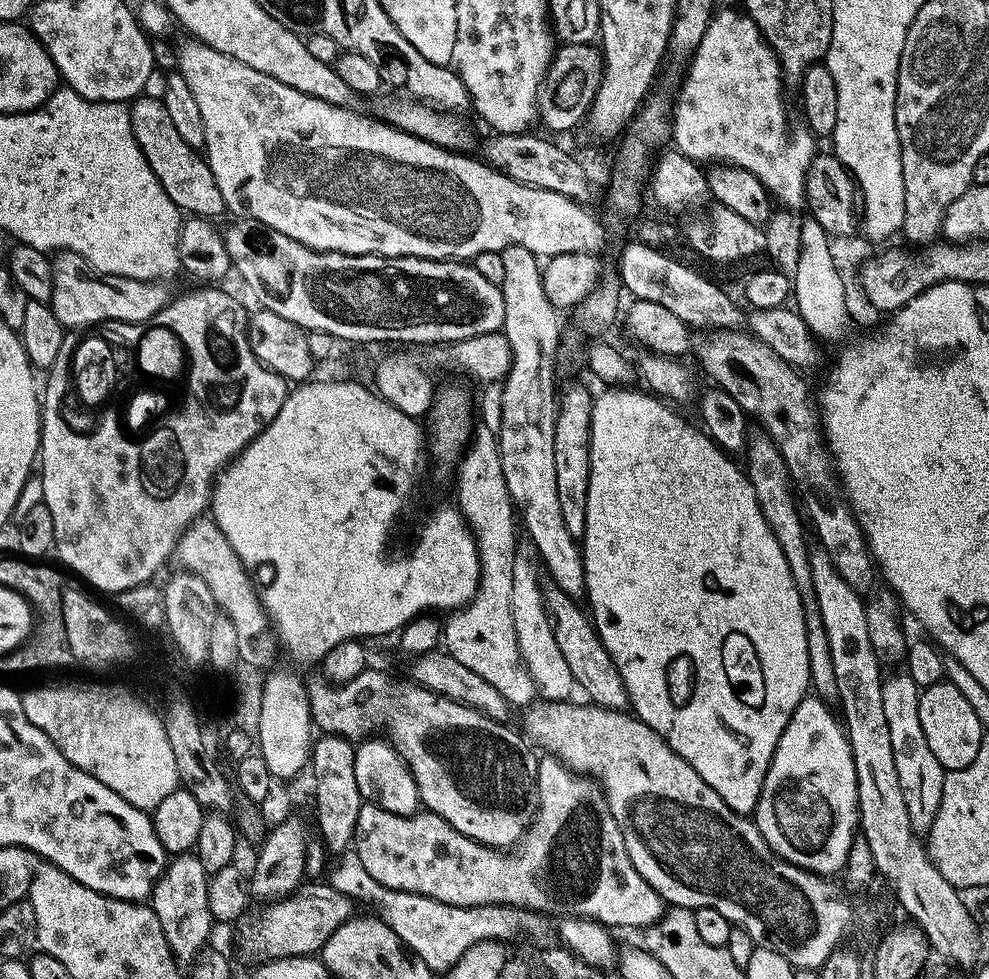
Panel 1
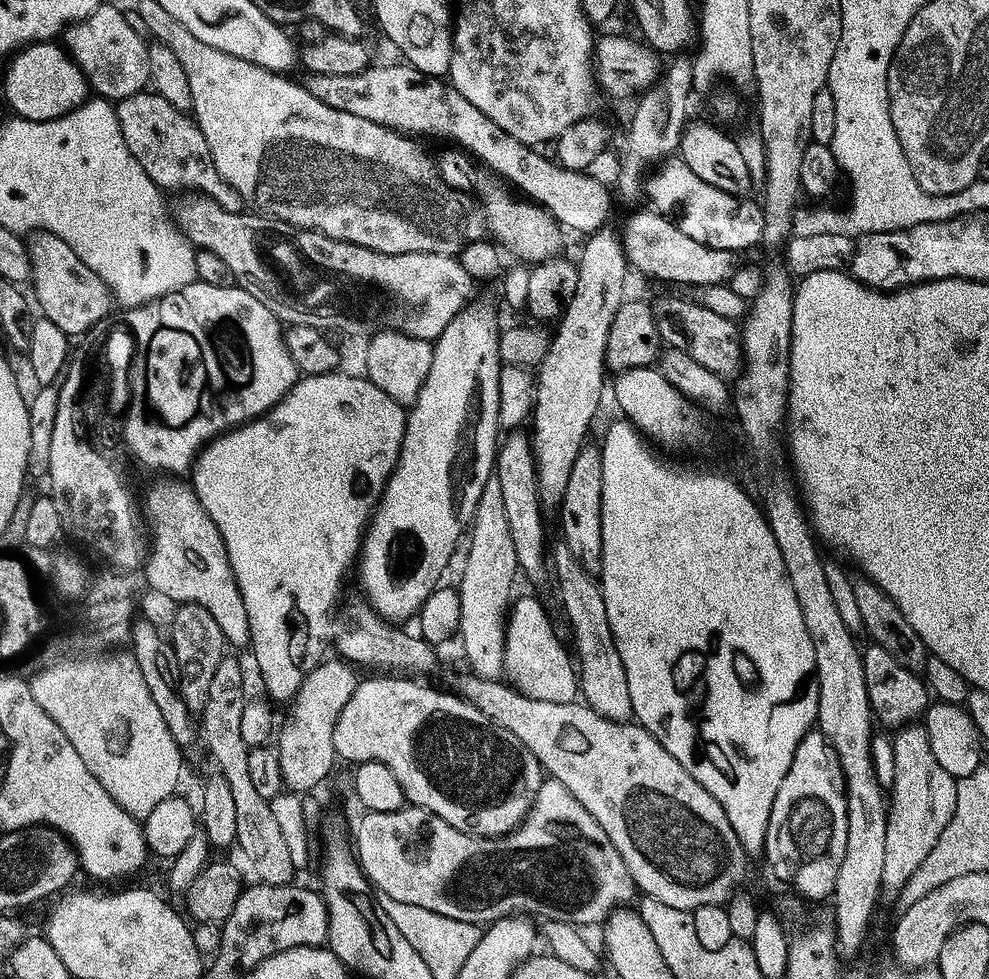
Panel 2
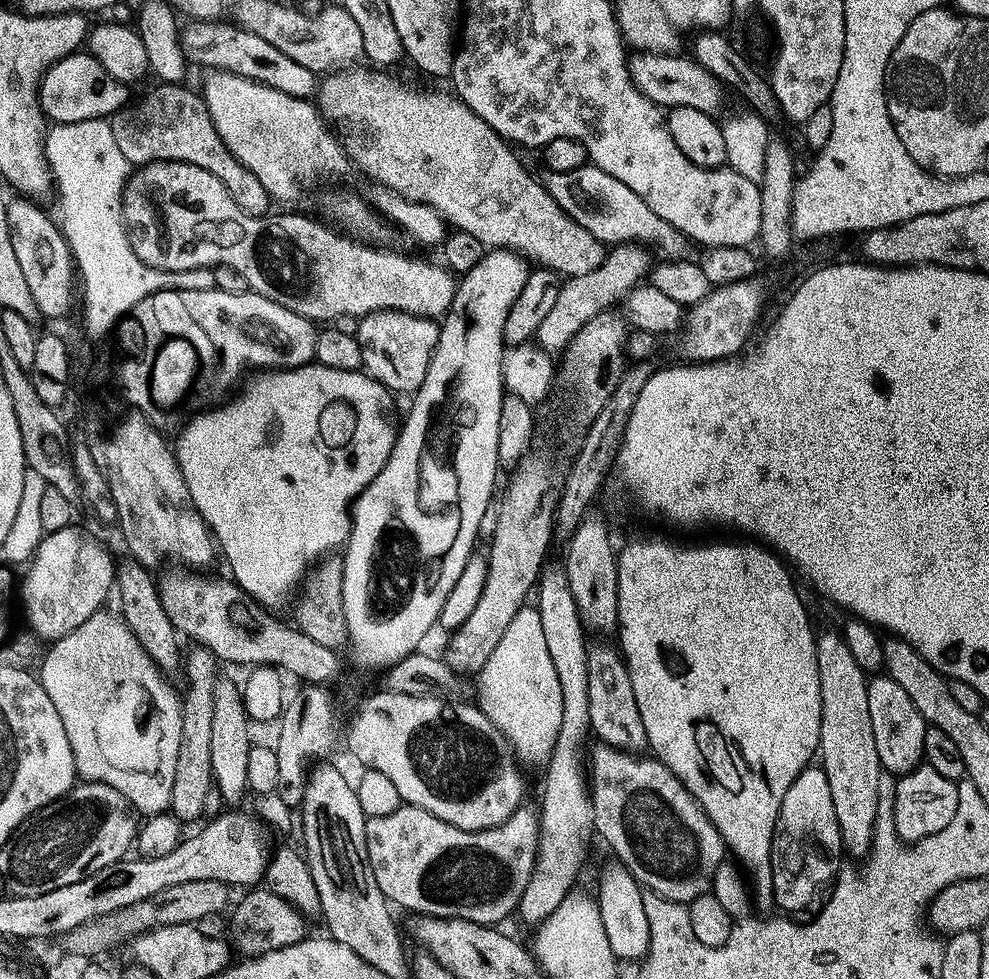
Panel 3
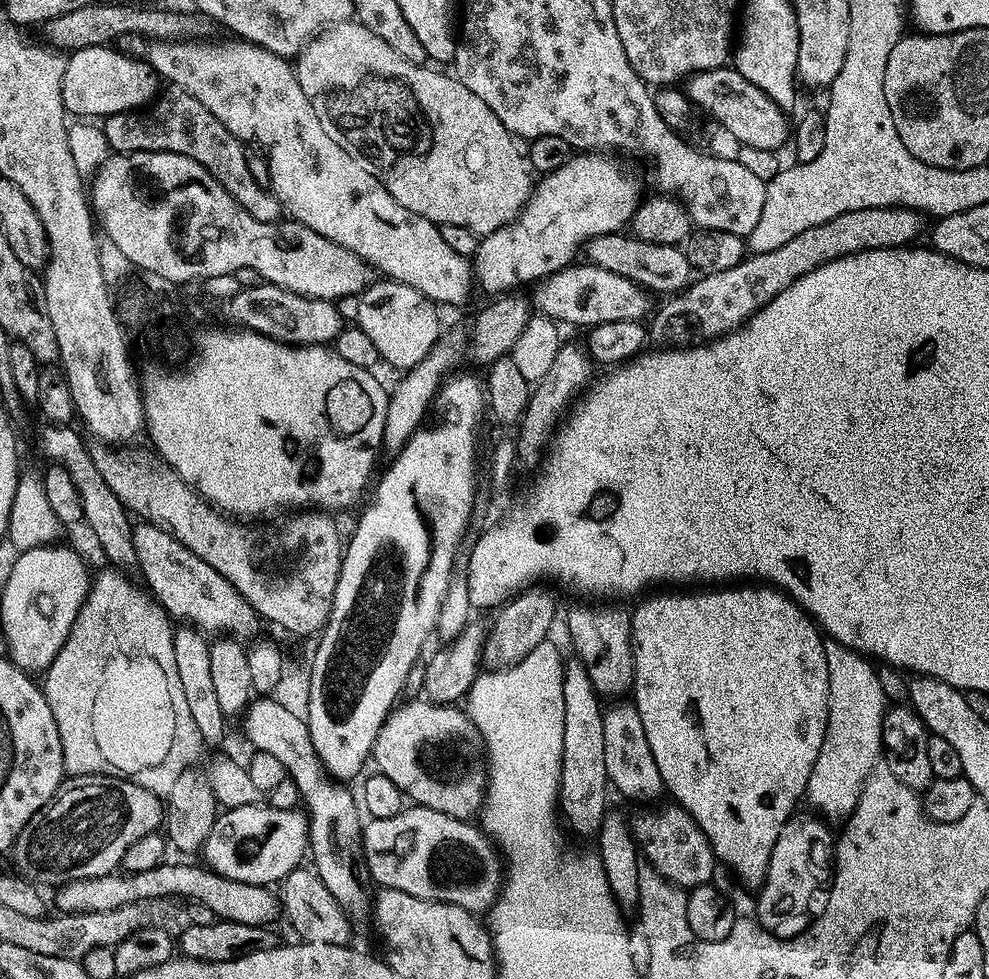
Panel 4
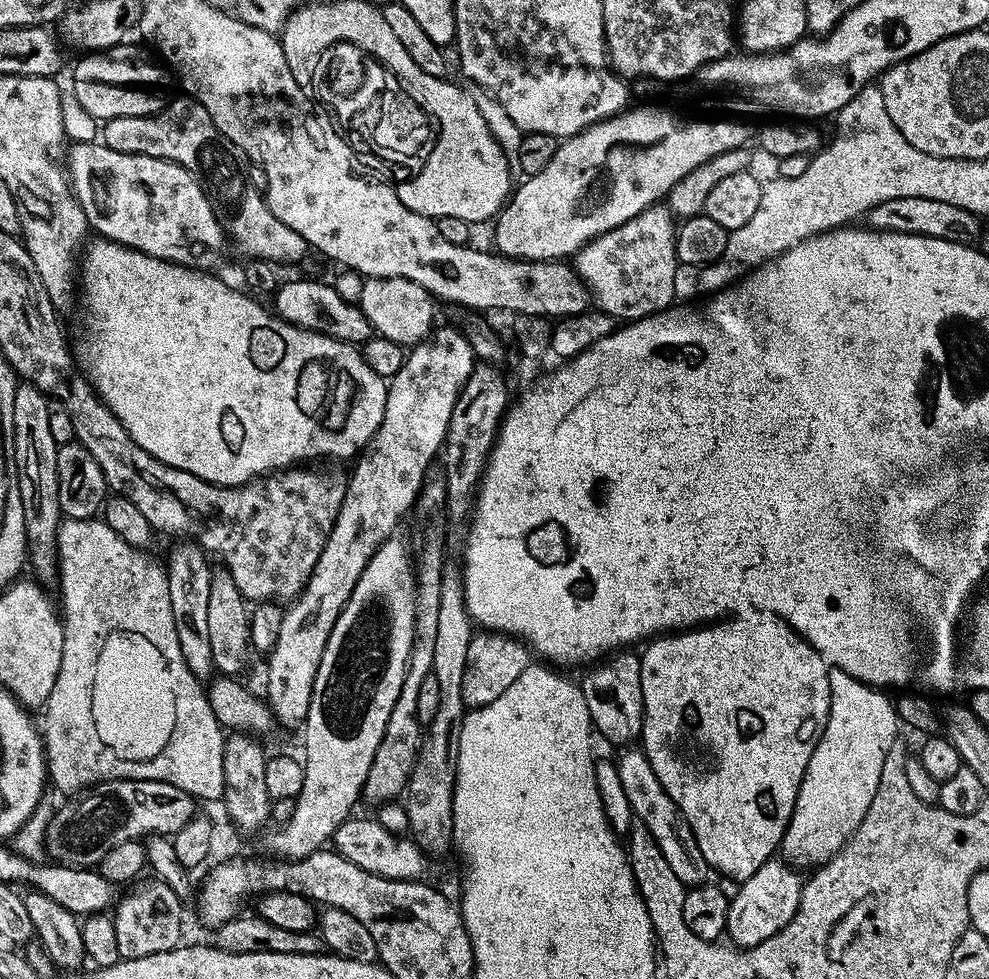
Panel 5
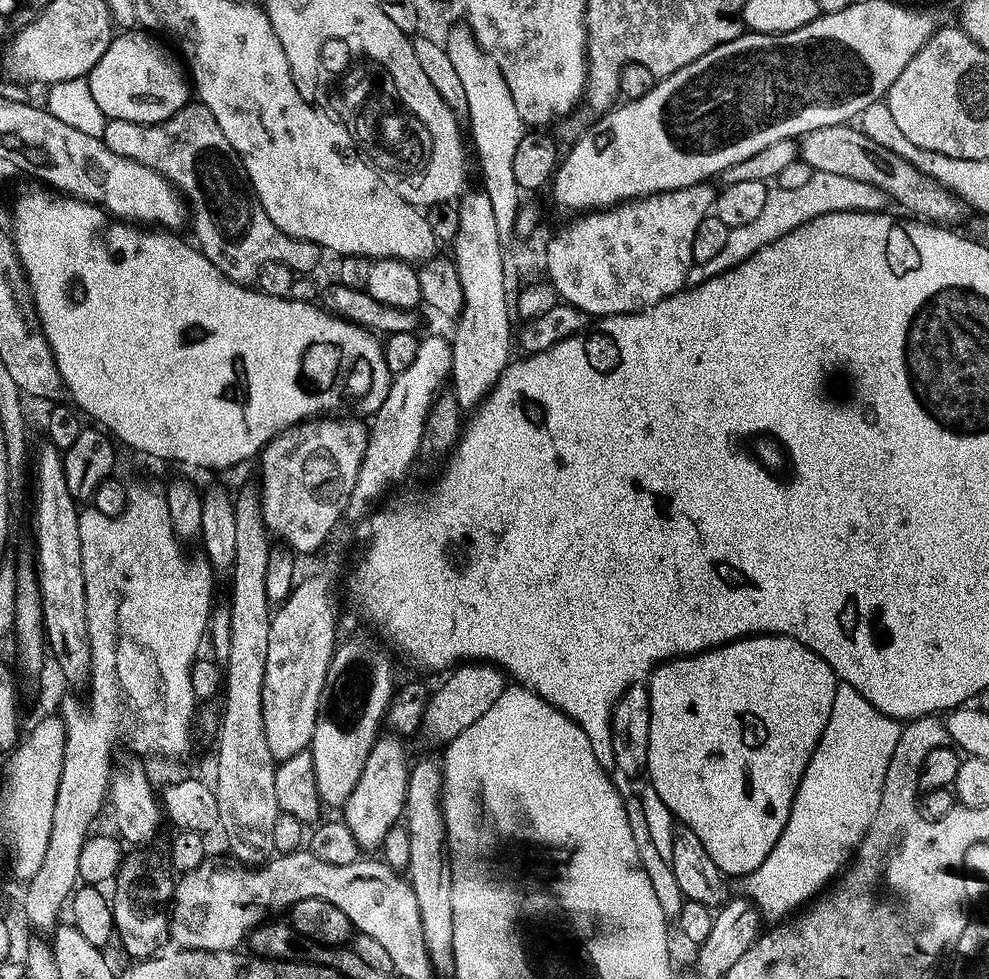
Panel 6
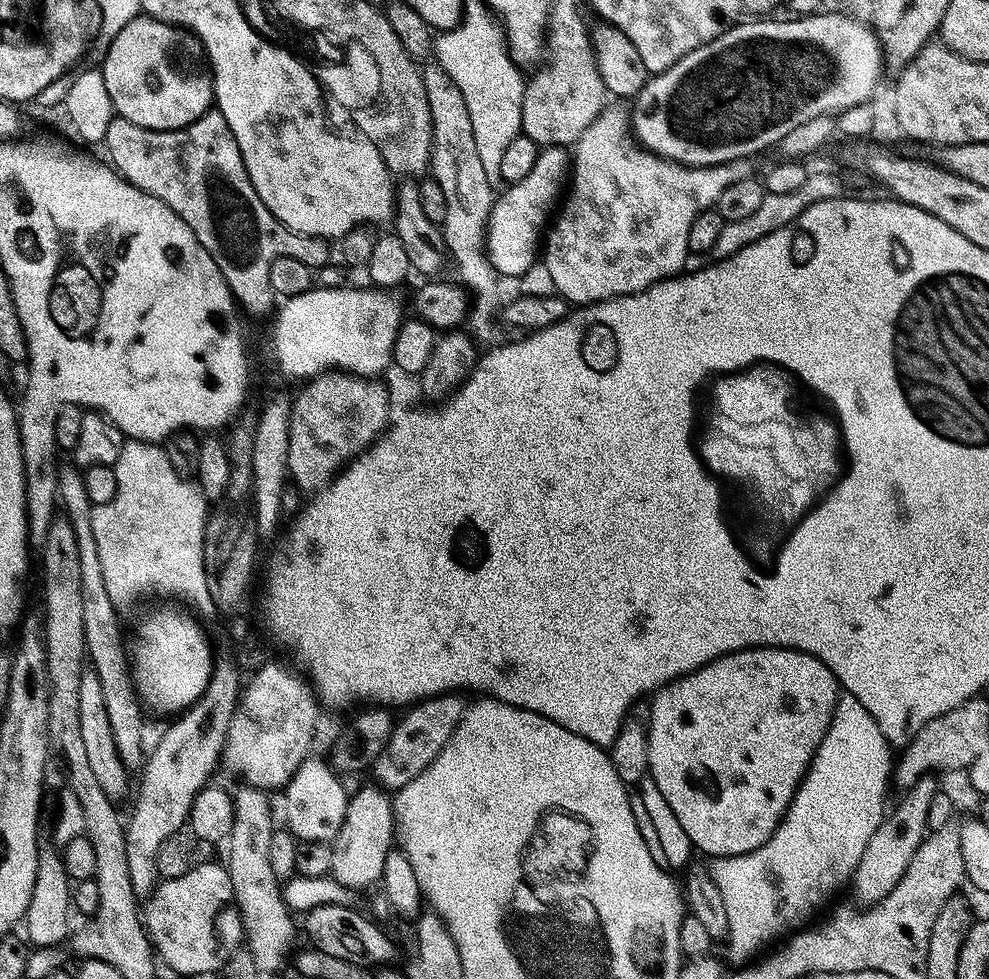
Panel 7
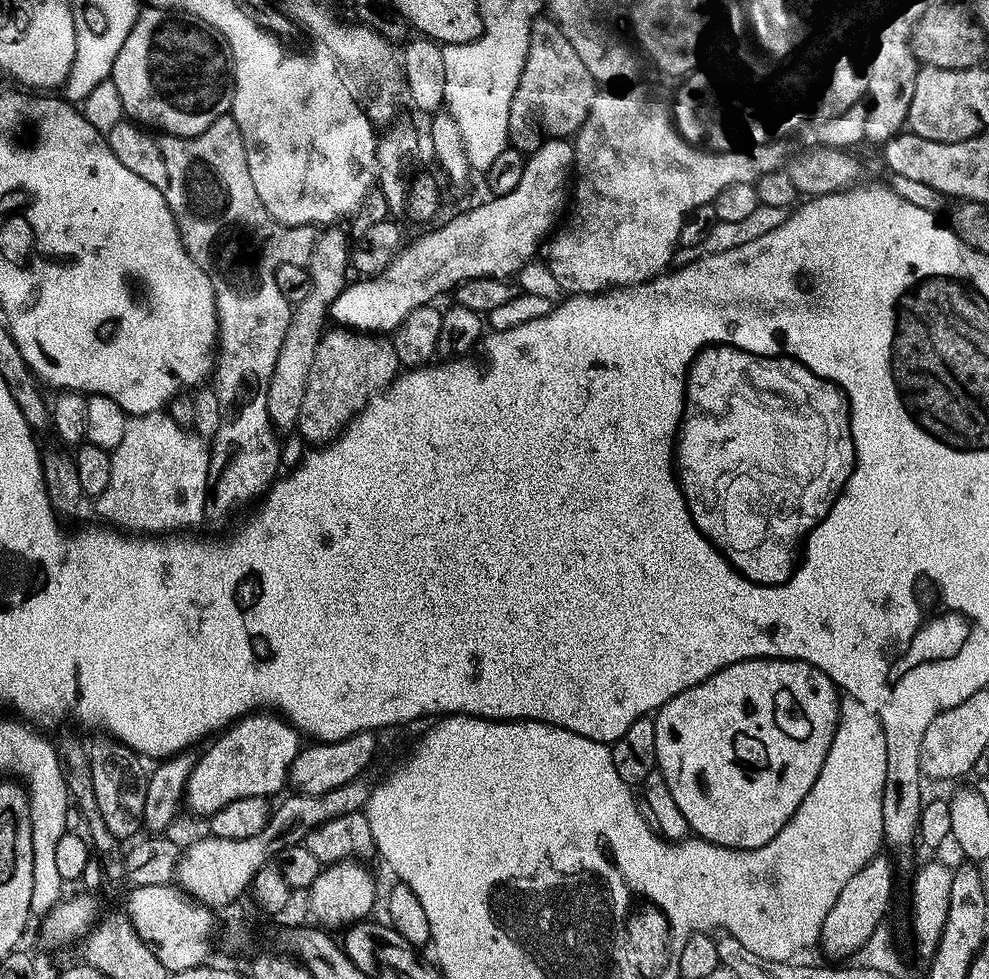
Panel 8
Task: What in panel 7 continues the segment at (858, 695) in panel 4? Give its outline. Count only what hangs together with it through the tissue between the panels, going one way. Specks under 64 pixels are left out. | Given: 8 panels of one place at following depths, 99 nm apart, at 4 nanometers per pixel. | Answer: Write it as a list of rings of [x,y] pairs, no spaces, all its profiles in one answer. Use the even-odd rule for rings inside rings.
[[[847,694],[837,695],[832,721],[812,759],[812,767],[800,781],[792,805],[780,819],[780,825],[772,837],[758,850],[750,850],[750,854],[722,856],[711,861],[712,877],[714,882],[718,882],[718,890],[722,890],[722,899],[726,901],[730,944],[742,955],[748,956],[759,948],[767,949],[771,940],[779,941],[793,930],[807,925],[808,915],[835,888],[843,884],[845,887],[851,881],[858,862],[862,862],[862,854],[870,843],[870,837],[885,818],[884,795],[888,792],[888,784],[890,788],[893,772],[893,749],[878,722],[874,722],[870,710],[866,710],[858,698]]]

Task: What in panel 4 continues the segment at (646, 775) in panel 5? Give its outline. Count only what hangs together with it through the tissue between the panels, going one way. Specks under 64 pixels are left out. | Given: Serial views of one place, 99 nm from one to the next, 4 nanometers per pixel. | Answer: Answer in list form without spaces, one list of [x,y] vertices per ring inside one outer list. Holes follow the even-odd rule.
[[[616,702],[612,709],[604,712],[603,725],[603,753],[605,754],[606,774],[608,775],[608,783],[613,789],[617,788],[622,795],[628,800],[656,800],[659,796],[665,795],[664,783],[662,782],[662,774],[658,774],[658,762],[654,762],[654,753],[650,750],[650,742],[646,742],[646,729],[642,727],[642,718],[638,714],[635,703],[628,702],[628,704],[620,704],[624,702]]]

